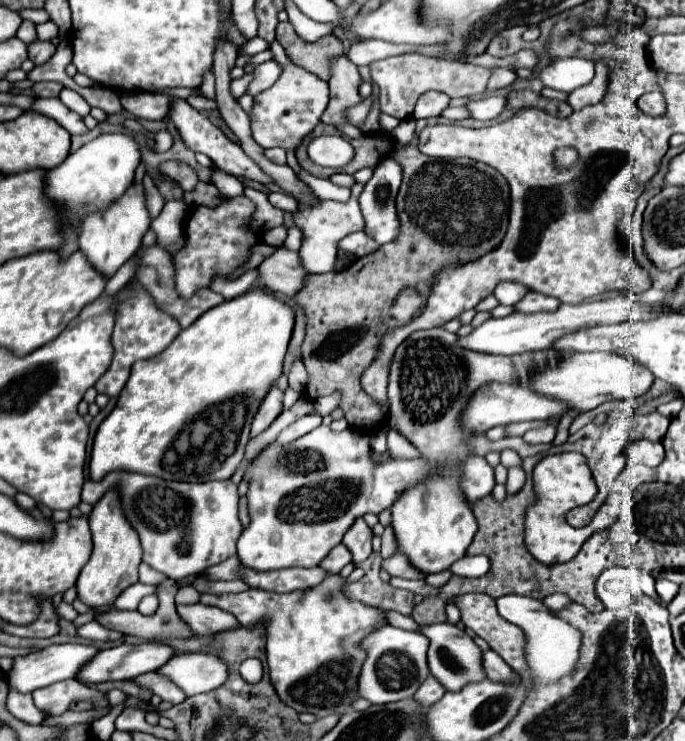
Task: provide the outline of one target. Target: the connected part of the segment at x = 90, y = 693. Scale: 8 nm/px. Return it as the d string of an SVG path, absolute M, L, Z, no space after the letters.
M76 679L52 683L44 689L36 689L32 695L34 695L36 707L50 715L60 715L60 713L68 711L70 703L78 701L78 699L92 701L96 707L108 707L108 699L104 699L104 693L86 687Z

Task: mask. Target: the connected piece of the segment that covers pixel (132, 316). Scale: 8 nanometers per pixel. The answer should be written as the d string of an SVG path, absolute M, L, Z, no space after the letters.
M132 279L130 281L132 287L124 289L118 295L118 309L116 309L116 327L112 333L112 347L114 347L114 355L112 355L112 363L108 367L108 371L96 381L94 389L98 393L104 393L108 397L118 397L122 387L126 385L128 377L130 377L130 367L134 365L134 361L138 359L150 359L158 353L162 353L172 341L174 337L180 333L180 325L176 325L176 321L172 317L168 317L166 313L162 313L156 305L154 299L146 293L146 289Z

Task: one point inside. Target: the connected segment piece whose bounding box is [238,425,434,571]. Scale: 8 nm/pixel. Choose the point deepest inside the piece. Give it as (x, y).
(303, 497)

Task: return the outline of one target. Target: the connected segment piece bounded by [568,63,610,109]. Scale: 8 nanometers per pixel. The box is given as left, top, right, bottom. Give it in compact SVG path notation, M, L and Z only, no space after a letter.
M596 63L596 75L594 75L594 79L588 85L572 91L568 95L568 105L572 109L582 109L584 105L600 103L602 97L604 97L604 93L606 93L606 87L608 87L608 75L610 75L608 69L602 63Z

